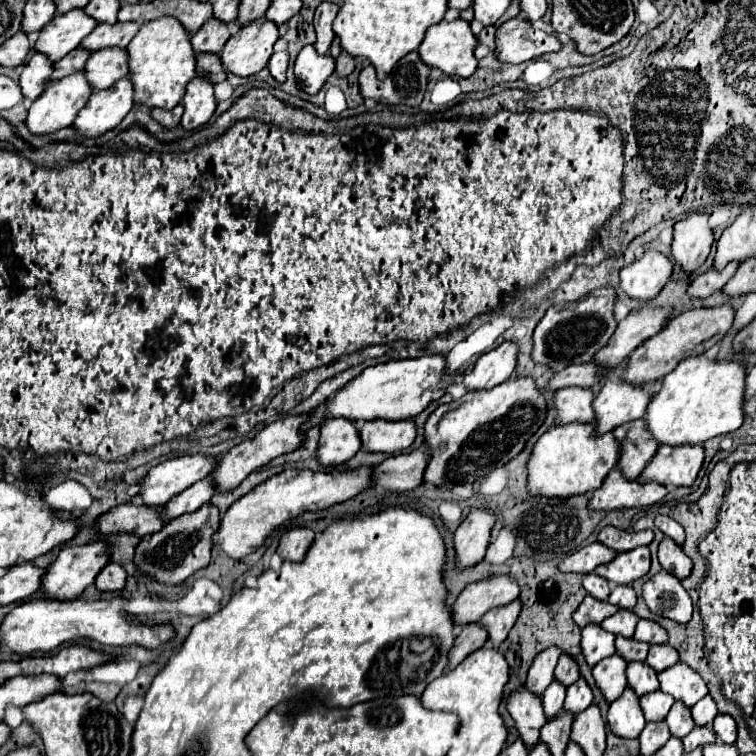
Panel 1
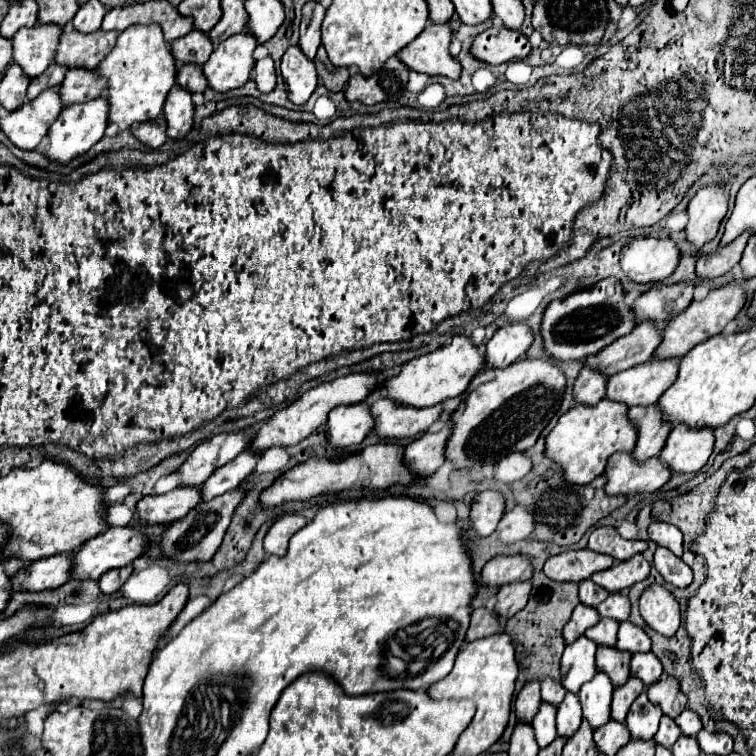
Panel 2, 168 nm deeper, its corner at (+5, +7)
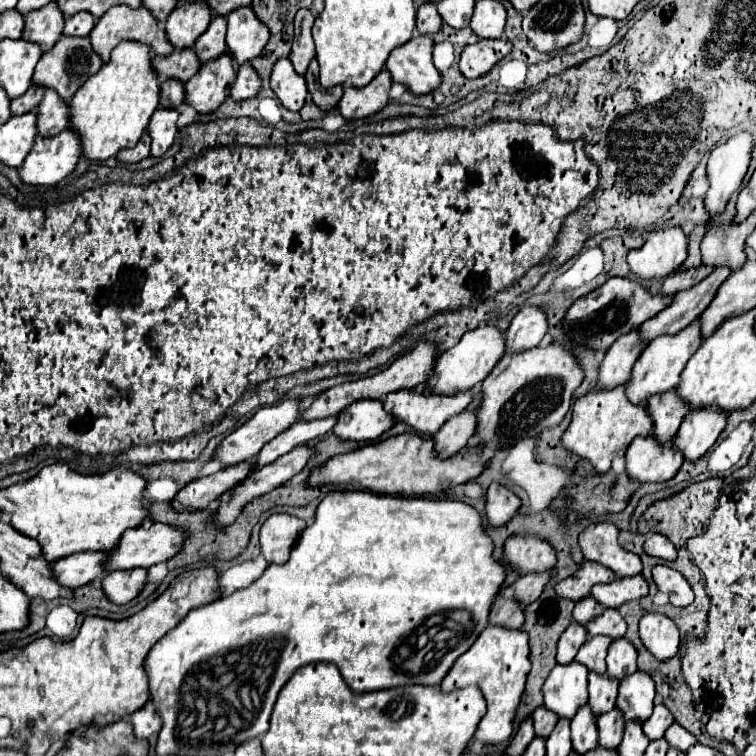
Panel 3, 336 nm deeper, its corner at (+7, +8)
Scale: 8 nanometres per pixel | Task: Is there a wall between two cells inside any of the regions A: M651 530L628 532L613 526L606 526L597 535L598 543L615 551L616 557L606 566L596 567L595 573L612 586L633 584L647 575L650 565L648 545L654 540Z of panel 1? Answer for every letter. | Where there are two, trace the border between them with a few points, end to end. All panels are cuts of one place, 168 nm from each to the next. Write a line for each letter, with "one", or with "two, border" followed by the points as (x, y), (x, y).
A: two, border (647, 546), (637, 546), (634, 549), (616, 554)

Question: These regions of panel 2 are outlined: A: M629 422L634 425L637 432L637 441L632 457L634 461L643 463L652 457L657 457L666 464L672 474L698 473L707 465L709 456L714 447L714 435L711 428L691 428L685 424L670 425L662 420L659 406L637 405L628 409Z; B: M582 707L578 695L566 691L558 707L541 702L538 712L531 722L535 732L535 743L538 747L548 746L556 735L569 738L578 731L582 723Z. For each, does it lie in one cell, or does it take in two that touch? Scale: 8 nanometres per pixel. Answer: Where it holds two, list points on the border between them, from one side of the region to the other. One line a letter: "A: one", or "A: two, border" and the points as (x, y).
A: two, border (673, 426), (657, 453), (657, 457)
B: two, border (557, 707), (555, 713), (557, 734)

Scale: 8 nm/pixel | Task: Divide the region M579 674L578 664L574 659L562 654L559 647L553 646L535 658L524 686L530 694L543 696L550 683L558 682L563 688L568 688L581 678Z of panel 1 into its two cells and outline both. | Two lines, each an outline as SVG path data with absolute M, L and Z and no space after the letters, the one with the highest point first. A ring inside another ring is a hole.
M549 647L546 652L538 655L532 663L524 686L530 694L543 696L543 692L554 682L554 669L562 655L559 647Z
M565 654L560 655L557 666L554 669L554 682L558 682L563 688L573 685L580 679L578 664Z

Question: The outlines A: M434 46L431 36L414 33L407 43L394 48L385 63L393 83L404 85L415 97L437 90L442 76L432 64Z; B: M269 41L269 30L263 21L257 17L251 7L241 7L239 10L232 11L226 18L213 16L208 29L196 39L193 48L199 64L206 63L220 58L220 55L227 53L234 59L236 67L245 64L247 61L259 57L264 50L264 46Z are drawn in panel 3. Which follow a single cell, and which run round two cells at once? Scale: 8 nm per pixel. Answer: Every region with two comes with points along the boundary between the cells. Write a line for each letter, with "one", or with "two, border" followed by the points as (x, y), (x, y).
A: one
B: two, border (226, 18), (224, 42), (227, 52)

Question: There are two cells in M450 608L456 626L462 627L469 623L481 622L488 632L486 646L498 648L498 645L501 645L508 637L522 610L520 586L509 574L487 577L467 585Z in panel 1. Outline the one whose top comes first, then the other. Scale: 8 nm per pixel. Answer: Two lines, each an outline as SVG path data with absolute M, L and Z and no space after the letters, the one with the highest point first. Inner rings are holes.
M500 574L467 585L450 606L458 627L480 622L483 615L494 607L507 605L520 598L520 586L509 574Z
M520 598L507 603L507 605L500 605L487 611L480 622L487 629L488 641L486 646L498 648L508 637L508 633L519 618L522 610L522 601Z

